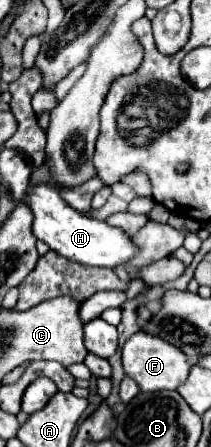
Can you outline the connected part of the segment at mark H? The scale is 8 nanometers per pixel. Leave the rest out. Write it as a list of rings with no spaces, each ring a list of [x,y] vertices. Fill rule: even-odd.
[[[45,184],[29,186],[23,200],[31,212],[33,212],[33,226],[31,232],[37,240],[43,240],[49,244],[49,248],[73,262],[89,264],[89,266],[107,266],[115,268],[117,264],[125,264],[137,254],[137,246],[131,242],[129,236],[121,228],[113,228],[101,220],[87,218],[77,210],[71,210],[71,206],[59,196],[55,188],[49,188]]]

